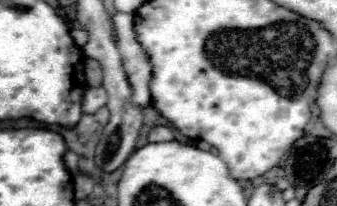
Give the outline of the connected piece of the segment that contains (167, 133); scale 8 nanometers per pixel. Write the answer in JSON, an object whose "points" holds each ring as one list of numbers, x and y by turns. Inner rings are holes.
{"points":[[154,126,150,132,150,142,170,142,174,140,174,134,166,126]]}

